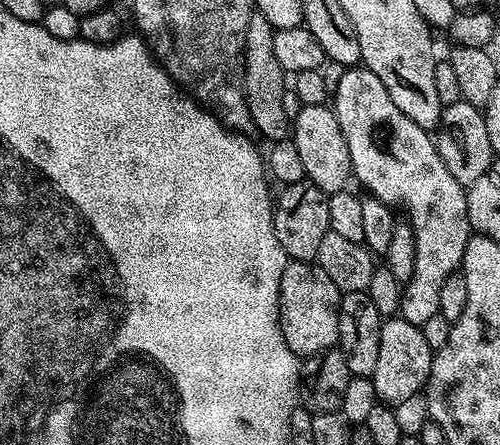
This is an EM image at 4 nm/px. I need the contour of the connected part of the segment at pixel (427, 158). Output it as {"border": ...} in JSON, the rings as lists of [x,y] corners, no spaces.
{"border":[[[347,67],[342,70],[339,82],[333,85],[333,108],[337,115],[337,123],[341,123],[341,131],[345,135],[345,143],[349,143],[349,159],[353,177],[358,181],[407,181],[403,189],[408,193],[407,205],[415,209],[409,218],[409,224],[415,230],[415,246],[417,255],[413,263],[413,275],[403,285],[403,294],[399,304],[398,316],[409,323],[423,326],[439,313],[441,303],[441,286],[451,273],[456,272],[463,264],[465,247],[473,236],[473,230],[467,218],[467,189],[453,175],[449,175],[449,167],[441,163],[441,155],[437,151],[432,134],[426,129],[417,127],[409,115],[401,115],[397,103],[389,99],[389,91],[373,71],[366,67]]]}

